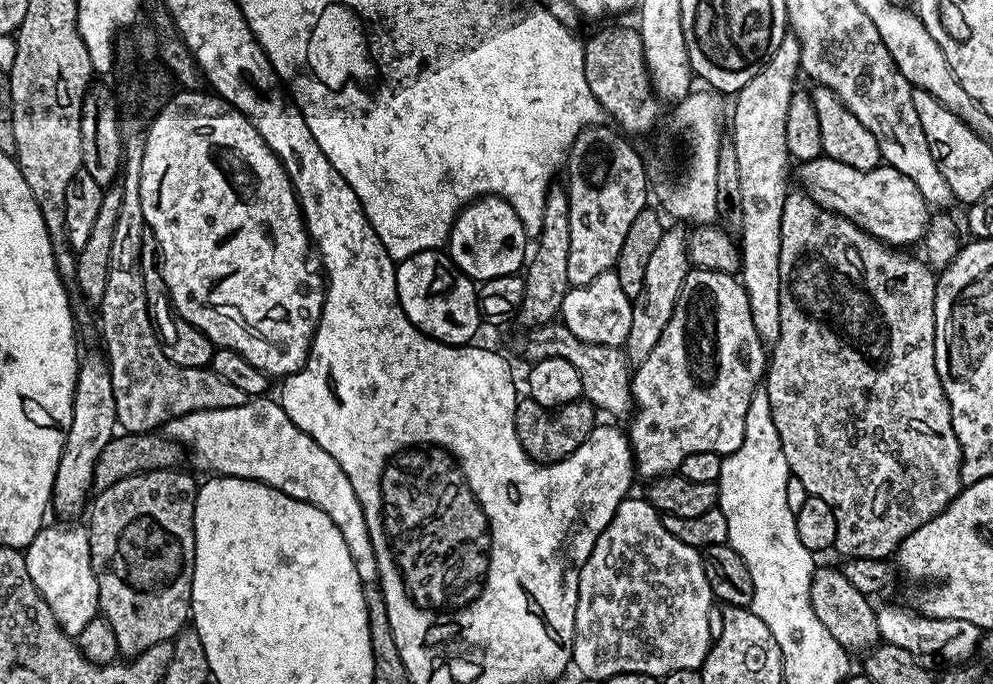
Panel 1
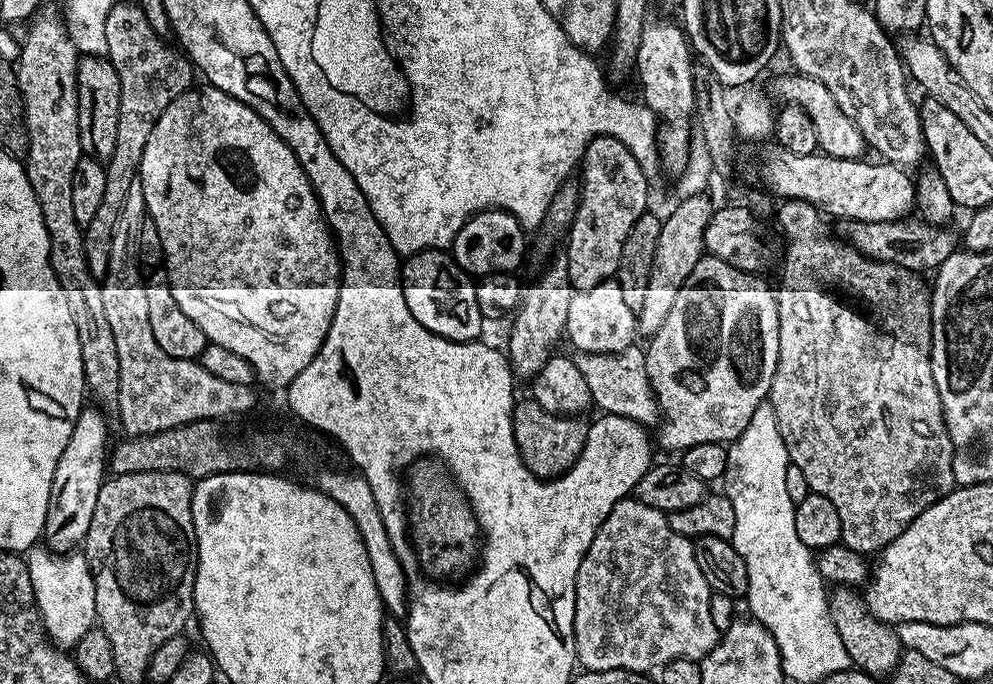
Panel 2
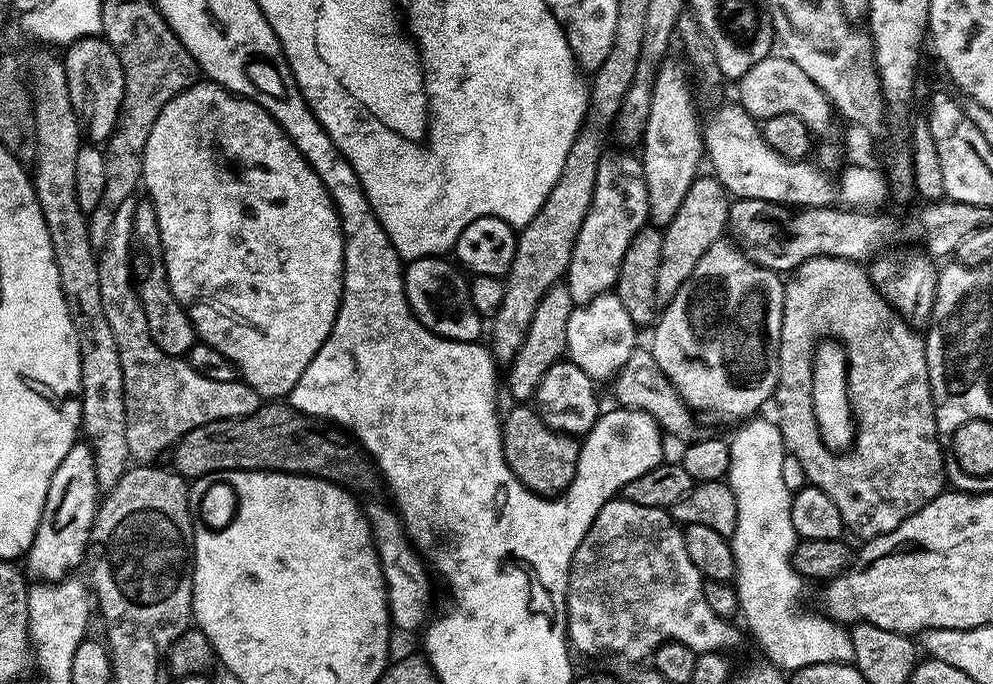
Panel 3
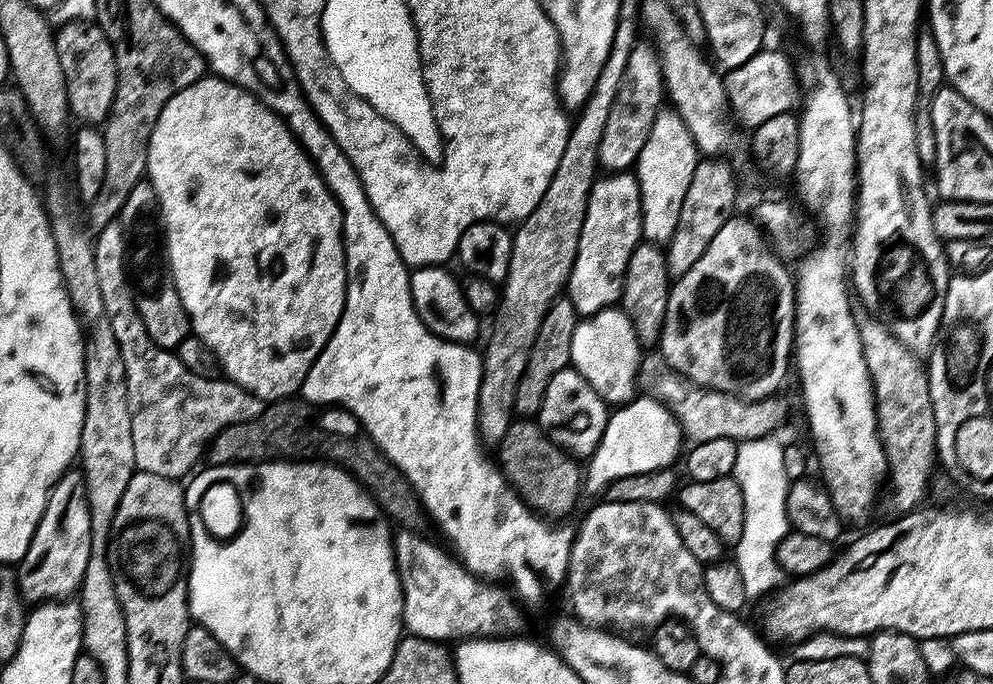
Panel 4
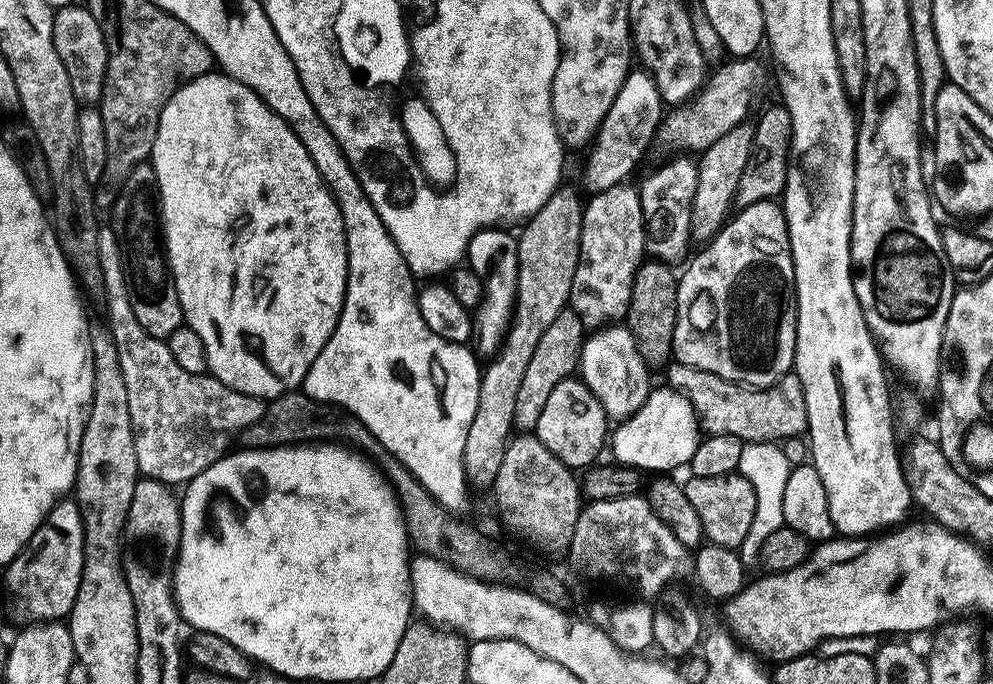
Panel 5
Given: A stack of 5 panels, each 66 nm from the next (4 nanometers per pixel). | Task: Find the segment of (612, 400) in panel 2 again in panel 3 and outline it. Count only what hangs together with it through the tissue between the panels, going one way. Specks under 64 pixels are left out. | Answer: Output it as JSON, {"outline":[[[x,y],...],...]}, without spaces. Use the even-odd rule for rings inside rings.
{"outline":[[[637,347],[636,351],[630,354],[628,361],[616,373],[612,386],[617,405],[637,408],[650,414],[669,437],[670,435],[677,436],[678,439],[684,440],[683,442],[688,442],[697,435],[695,420],[697,417],[693,409],[684,403],[675,386],[662,374],[658,362],[654,362],[652,353],[647,347]]]}

